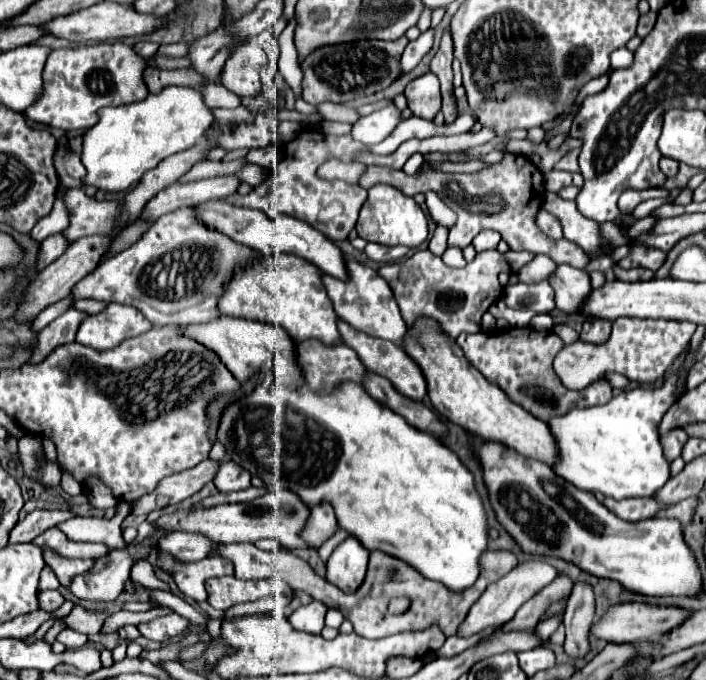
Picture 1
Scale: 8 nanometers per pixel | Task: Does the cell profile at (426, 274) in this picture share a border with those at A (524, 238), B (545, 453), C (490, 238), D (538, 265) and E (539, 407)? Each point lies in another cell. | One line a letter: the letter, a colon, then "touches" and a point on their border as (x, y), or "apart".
A: touches (523, 250)
B: touches (437, 325)
C: touches (486, 249)
D: touches (526, 263)
E: touches (466, 332)

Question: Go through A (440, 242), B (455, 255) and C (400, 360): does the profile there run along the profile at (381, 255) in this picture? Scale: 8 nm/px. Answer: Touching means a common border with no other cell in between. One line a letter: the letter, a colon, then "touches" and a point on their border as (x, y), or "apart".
A: apart
B: apart
C: apart

